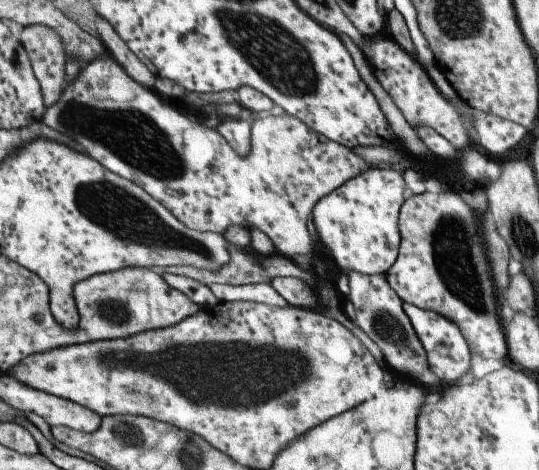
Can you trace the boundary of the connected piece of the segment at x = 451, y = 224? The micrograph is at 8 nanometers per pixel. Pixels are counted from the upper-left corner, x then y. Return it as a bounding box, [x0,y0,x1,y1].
[386,191,510,361]

